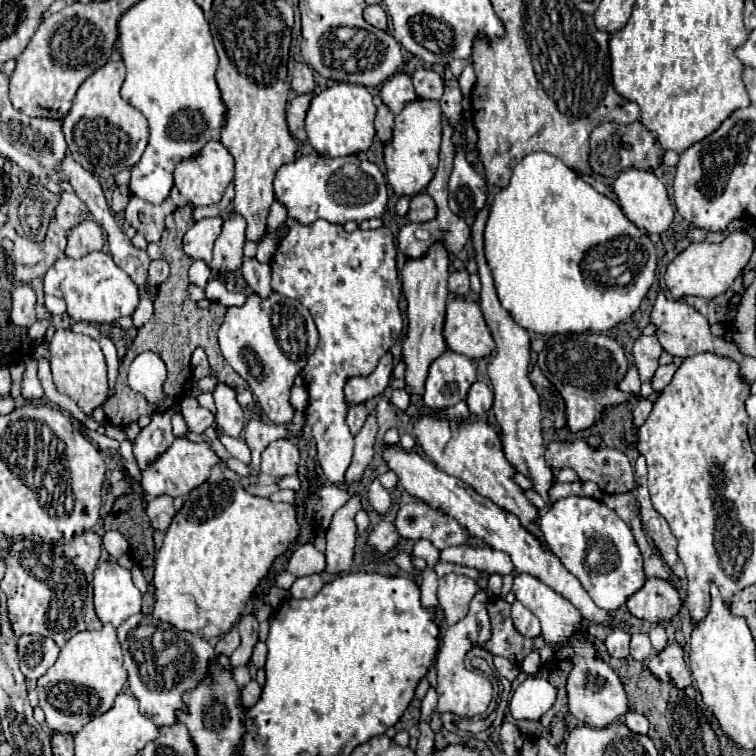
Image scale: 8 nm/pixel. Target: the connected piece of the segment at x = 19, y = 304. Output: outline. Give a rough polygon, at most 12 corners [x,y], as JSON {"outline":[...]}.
{"outline":[[29,285],[13,289],[11,323],[35,323],[35,291]]}

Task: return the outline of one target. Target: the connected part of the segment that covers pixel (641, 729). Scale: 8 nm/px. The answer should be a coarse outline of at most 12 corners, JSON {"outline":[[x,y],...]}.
{"outline":[[635,711],[625,715],[625,725],[633,733],[645,735],[647,717]]}

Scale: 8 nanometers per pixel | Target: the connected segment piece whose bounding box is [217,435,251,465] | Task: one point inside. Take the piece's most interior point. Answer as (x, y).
(237, 448)

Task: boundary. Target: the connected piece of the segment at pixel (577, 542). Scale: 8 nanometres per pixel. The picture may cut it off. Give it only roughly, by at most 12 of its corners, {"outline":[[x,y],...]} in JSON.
{"outline":[[575,495],[535,519],[597,607],[643,587],[643,557],[603,501]]}

